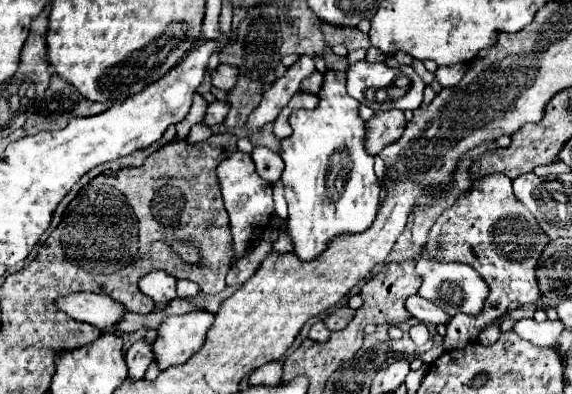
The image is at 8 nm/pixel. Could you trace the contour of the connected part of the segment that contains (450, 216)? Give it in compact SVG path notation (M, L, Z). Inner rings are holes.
M488 174L474 180L472 186L442 212L426 242L430 258L440 262L468 262L482 274L482 278L486 278L490 288L488 302L484 304L480 316L472 318L468 314L456 314L452 318L444 336L446 350L464 348L474 342L486 326L506 312L510 302L528 304L540 296L536 262L546 244L548 236L540 230L540 224L532 218L532 214L528 214L528 208L522 202L516 202L516 196L512 194L512 180L506 174Z

